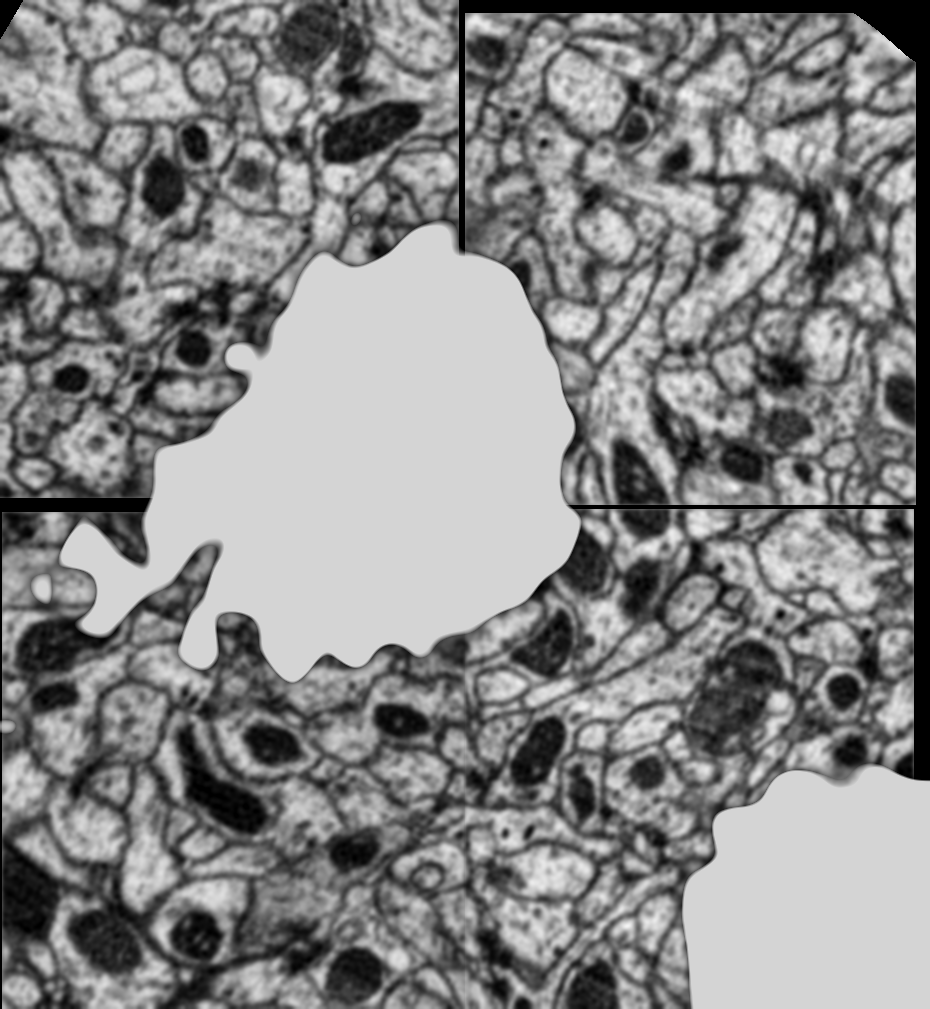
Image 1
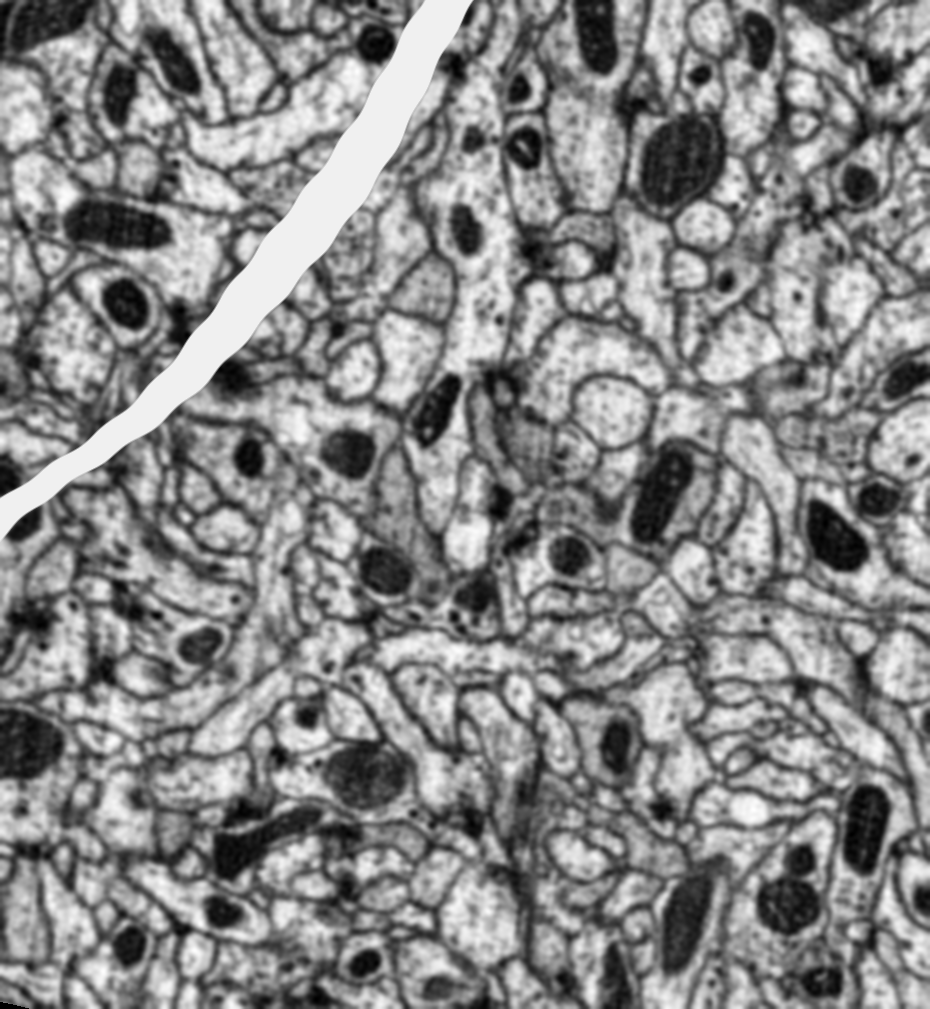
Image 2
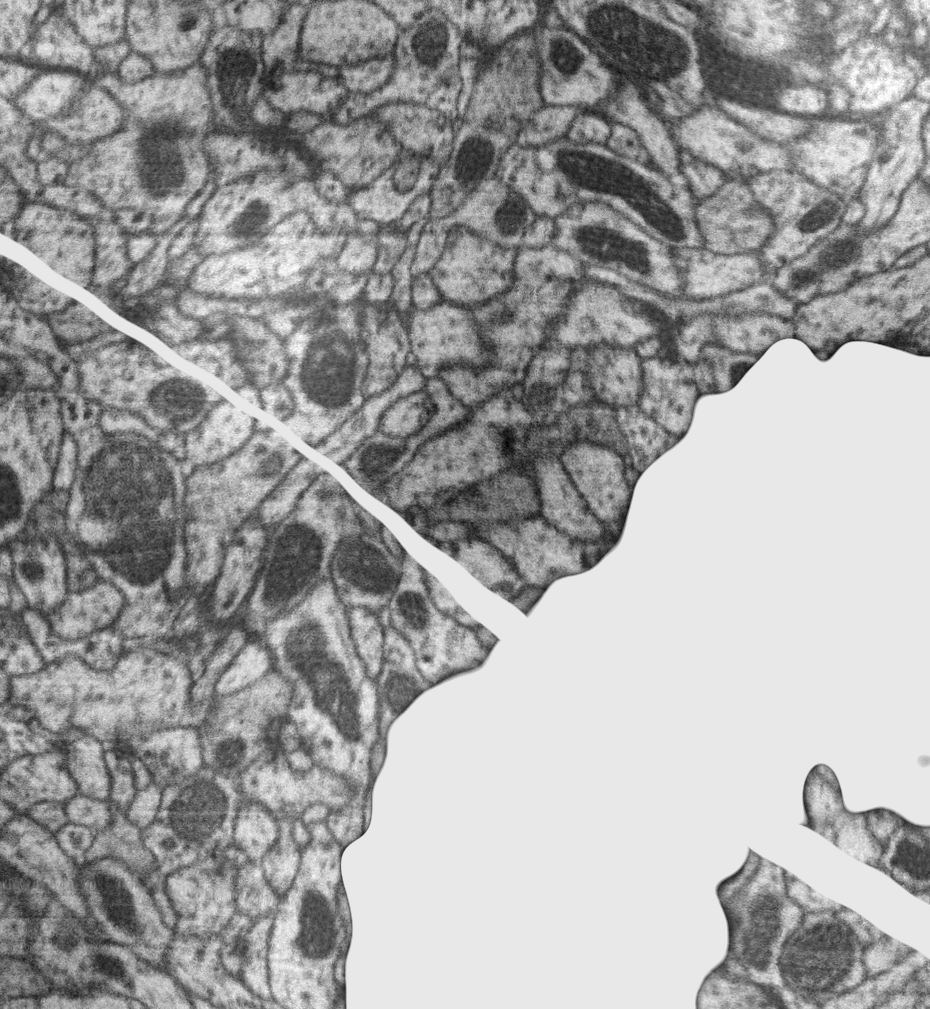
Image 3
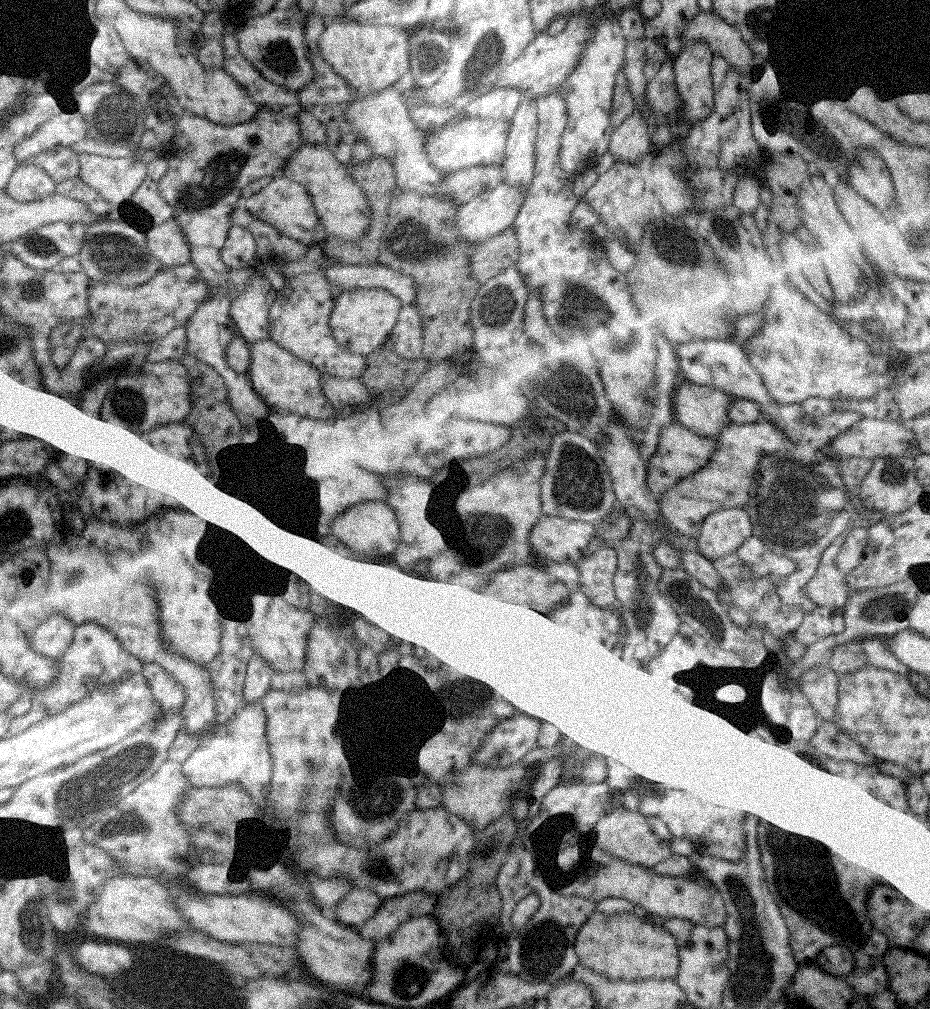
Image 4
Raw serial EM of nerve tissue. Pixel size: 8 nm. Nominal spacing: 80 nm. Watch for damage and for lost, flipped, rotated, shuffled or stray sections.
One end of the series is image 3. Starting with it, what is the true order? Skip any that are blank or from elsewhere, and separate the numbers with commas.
3, 1, 4, 2

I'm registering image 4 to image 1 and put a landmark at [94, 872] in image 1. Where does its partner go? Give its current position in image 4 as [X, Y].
[265, 953]

